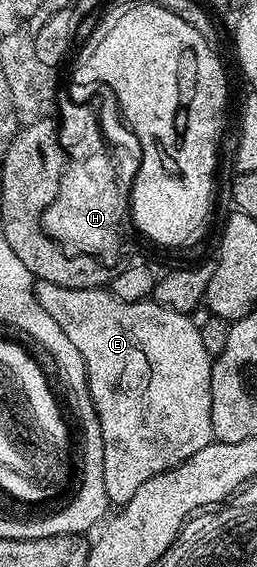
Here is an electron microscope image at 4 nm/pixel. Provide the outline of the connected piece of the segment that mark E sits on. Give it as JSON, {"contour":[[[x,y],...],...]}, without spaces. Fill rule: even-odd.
{"contour":[[[37,281],[33,286],[33,294],[37,296],[37,305],[43,307],[43,311],[47,315],[51,315],[51,319],[55,323],[59,323],[61,336],[69,340],[71,347],[79,350],[79,355],[83,355],[83,363],[87,371],[87,387],[91,395],[91,403],[95,407],[95,415],[99,419],[97,429],[101,434],[99,456],[103,459],[103,487],[107,487],[107,495],[114,506],[120,507],[128,503],[131,495],[135,495],[135,491],[139,491],[139,487],[143,487],[143,483],[147,483],[147,479],[155,479],[155,475],[183,463],[183,459],[195,455],[195,451],[213,444],[215,440],[213,428],[211,427],[213,361],[203,348],[203,339],[201,338],[198,322],[196,320],[193,322],[194,318],[192,316],[171,311],[167,307],[158,305],[152,299],[136,301],[135,303],[123,303],[119,299],[115,299],[113,294],[105,287],[100,289],[68,289],[67,287],[59,287],[55,283]]]}

